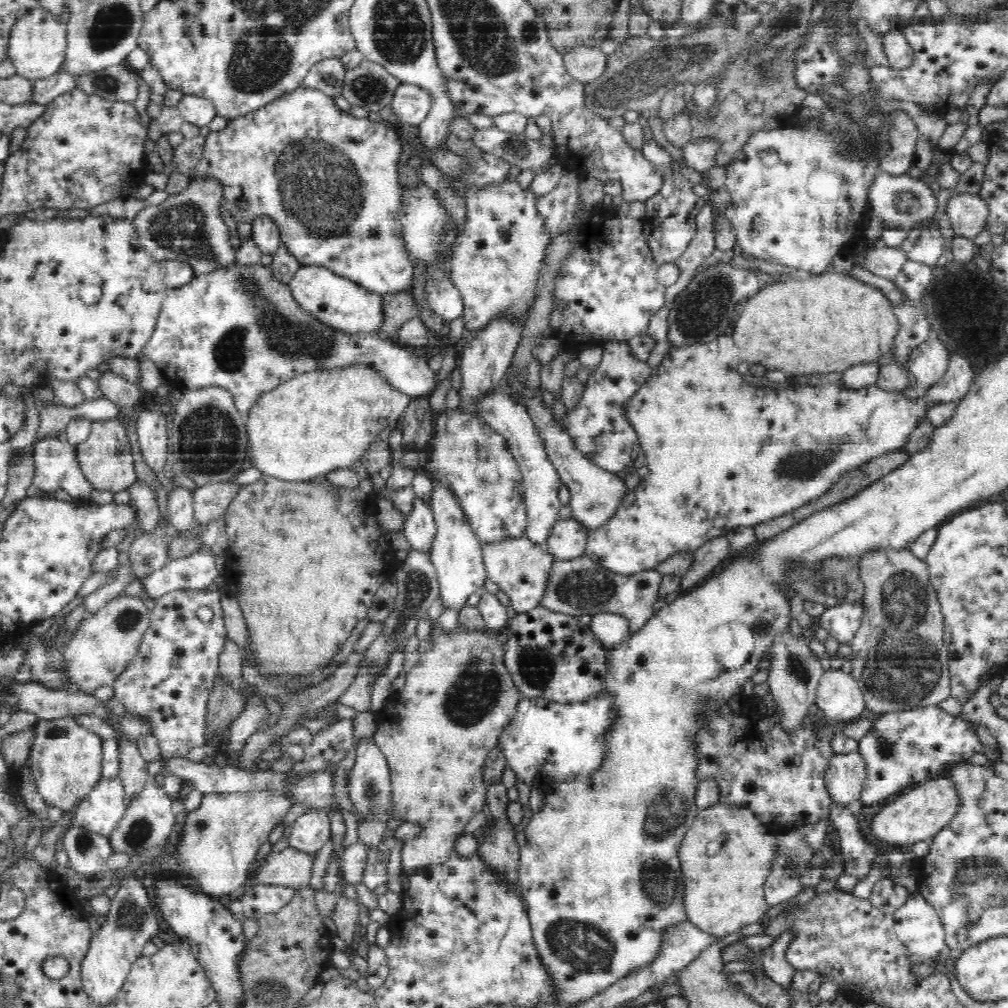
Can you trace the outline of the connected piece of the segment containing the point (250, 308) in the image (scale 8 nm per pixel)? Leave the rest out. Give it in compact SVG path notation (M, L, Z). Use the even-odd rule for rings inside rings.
M235 261L230 266L197 275L181 289L168 289L165 299L156 328L143 348L144 356L155 362L165 384L182 392L210 386L227 388L234 395L240 414L247 415L261 394L277 389L297 376L318 370L330 372L354 364L374 371L388 388L411 399L421 398L433 390L437 382L428 362L407 347L395 341L383 341L374 332L346 333L318 320L296 303L291 288L277 279L273 267L264 266L260 261L250 265Z

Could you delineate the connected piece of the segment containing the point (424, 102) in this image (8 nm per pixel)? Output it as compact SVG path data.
M400 83L390 107L400 124L419 126L430 110L430 95L424 89Z

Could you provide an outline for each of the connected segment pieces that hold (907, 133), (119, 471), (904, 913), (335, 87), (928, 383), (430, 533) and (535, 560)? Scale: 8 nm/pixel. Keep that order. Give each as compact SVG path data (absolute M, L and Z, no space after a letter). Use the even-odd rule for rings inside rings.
M896 110L892 114L893 125L891 129L886 132L889 135L889 140L893 142L892 150L890 151L889 157L882 161L882 170L890 174L891 176L902 176L906 174L912 166L918 164L917 154L917 142L920 140L921 135L918 132L918 124L908 115L905 111Z
M118 419L91 422L89 437L76 449L79 465L96 490L118 494L136 482L136 468L126 430Z
M918 894L910 897L894 914L895 933L902 945L908 949L908 954L924 958L930 963L936 956L943 956L947 952L946 933L938 913L928 906L928 903Z
M328 59L314 66L305 78L304 88L320 91L328 96L340 95L344 69L338 59Z
M933 336L915 348L907 358L907 367L920 388L929 389L945 374L949 352L944 343Z
M415 494L412 510L407 516L403 533L414 550L429 552L437 533L435 514L430 498L420 498Z
M526 537L502 538L483 544L483 561L488 580L492 580L511 599L513 613L524 613L538 607L553 560L546 548L534 547Z

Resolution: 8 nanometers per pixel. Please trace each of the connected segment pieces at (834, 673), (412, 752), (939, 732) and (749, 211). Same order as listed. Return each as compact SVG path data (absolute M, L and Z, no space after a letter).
M834 669L825 673L815 704L831 722L854 721L866 711L863 695L853 677Z
M431 621L429 637L419 655L420 663L406 676L402 691L396 692L377 716L377 730L372 736L391 770L397 816L422 828L419 837L404 842L401 866L408 873L430 865L443 865L456 854L455 846L465 834L464 826L482 812L486 803L488 789L482 776L484 762L496 748L502 732L514 722L518 704L524 700L506 669L505 646L500 635L454 632L442 628L437 621Z
M939 706L880 716L858 746L866 763L866 786L861 797L864 805L907 793L922 782L941 779L946 768L966 763L974 754L984 754L995 764L1003 753L1001 746L990 748L982 744L967 720L950 716Z
M790 126L786 129L757 132L736 160L726 168L724 189L729 193L734 206L721 215L730 223L738 248L744 256L762 262L776 262L819 275L831 270L831 262L842 247L851 243L858 222L862 222L867 204L867 191L877 176L877 166L860 161L838 159L832 155L830 139L822 135L802 133Z

